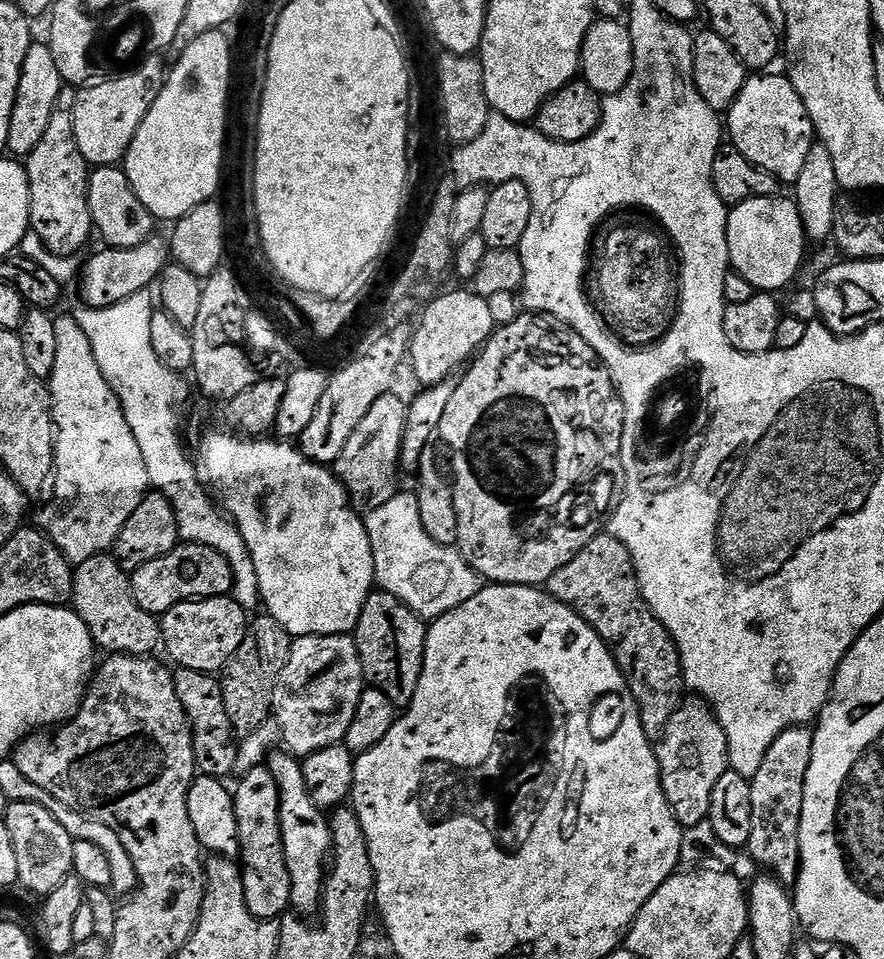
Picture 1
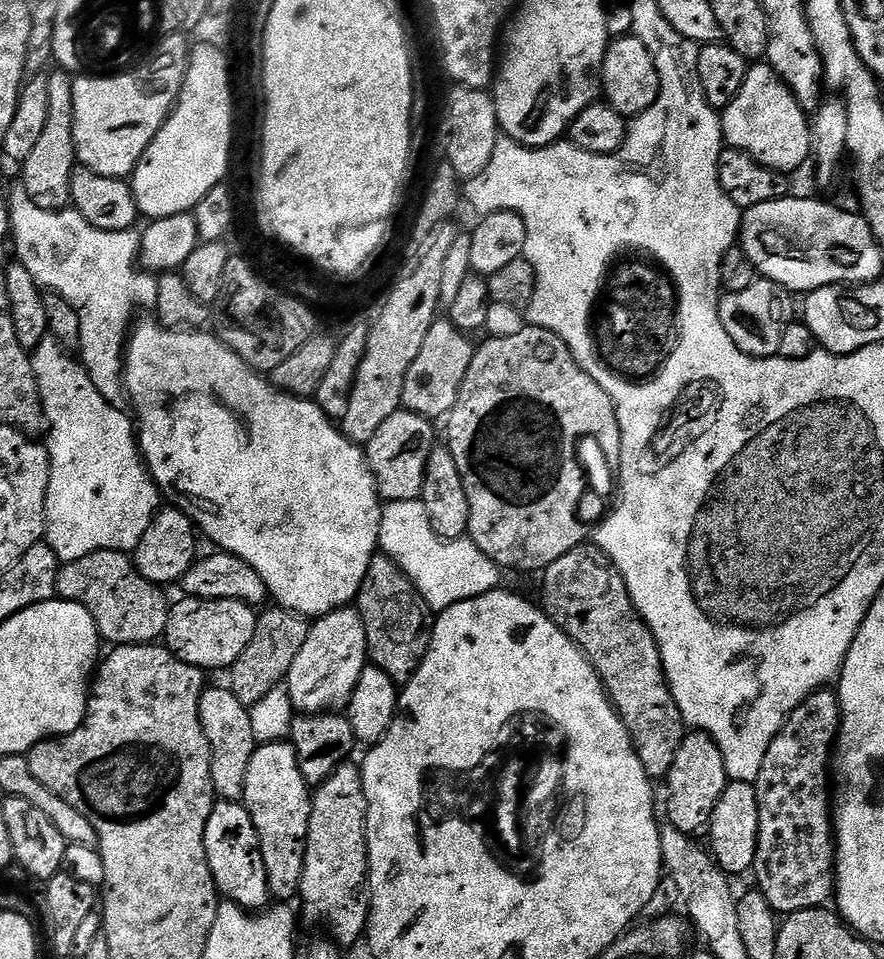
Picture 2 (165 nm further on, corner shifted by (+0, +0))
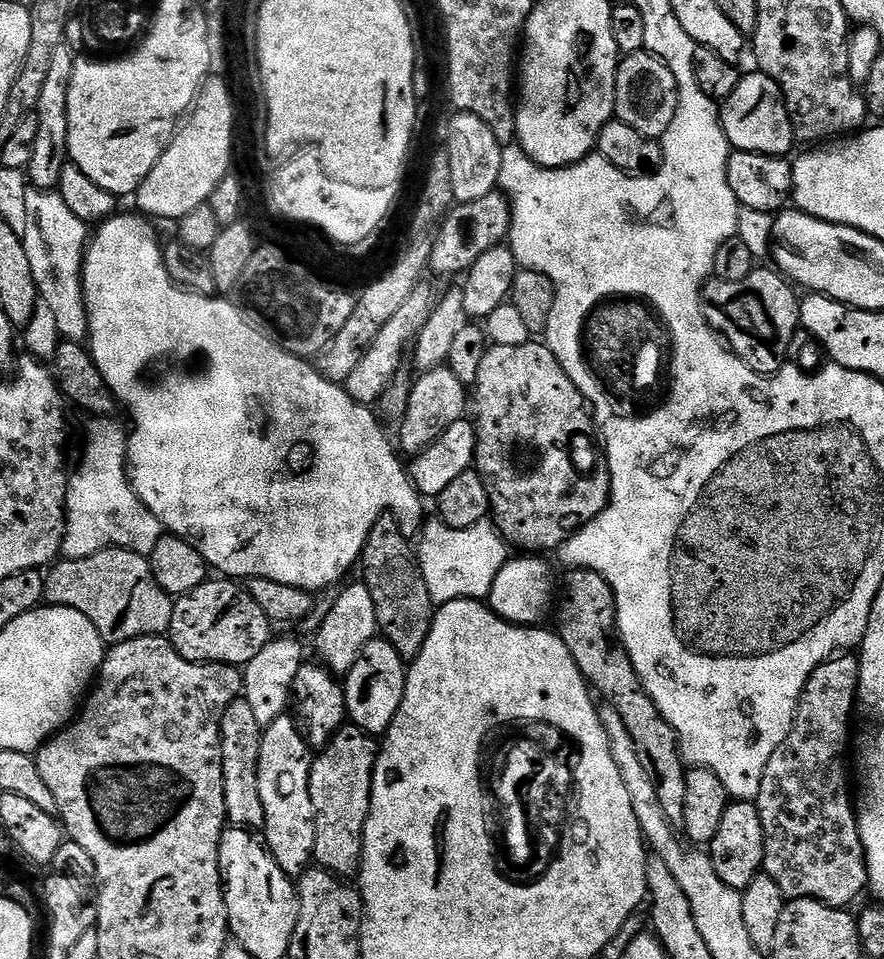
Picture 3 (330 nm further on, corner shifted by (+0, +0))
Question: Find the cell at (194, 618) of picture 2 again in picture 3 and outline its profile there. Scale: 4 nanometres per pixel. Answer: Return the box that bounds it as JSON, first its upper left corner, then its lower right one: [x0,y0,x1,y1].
[166,578,274,666]

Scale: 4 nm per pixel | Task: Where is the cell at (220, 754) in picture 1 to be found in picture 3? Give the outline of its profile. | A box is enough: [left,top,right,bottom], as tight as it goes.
[220,699,264,830]

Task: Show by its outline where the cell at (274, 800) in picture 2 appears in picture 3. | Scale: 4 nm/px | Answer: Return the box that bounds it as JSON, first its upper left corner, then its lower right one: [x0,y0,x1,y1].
[258,715,316,878]

